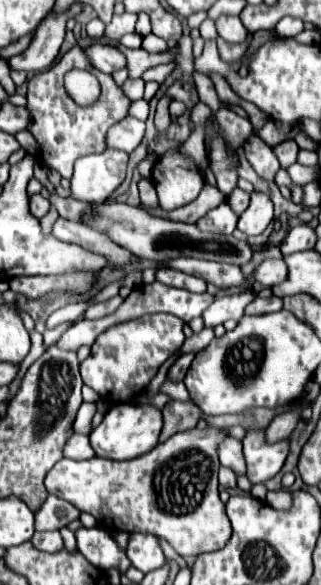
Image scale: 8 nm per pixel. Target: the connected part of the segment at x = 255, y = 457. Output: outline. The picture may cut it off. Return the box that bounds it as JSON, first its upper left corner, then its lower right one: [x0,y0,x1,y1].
[242,428,290,484]

